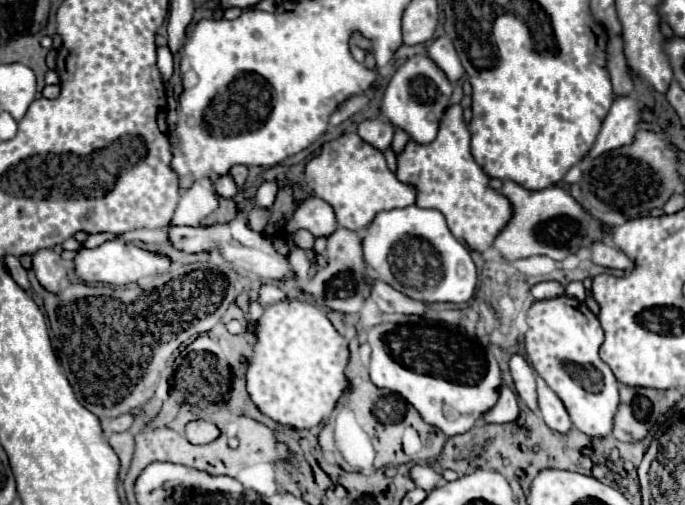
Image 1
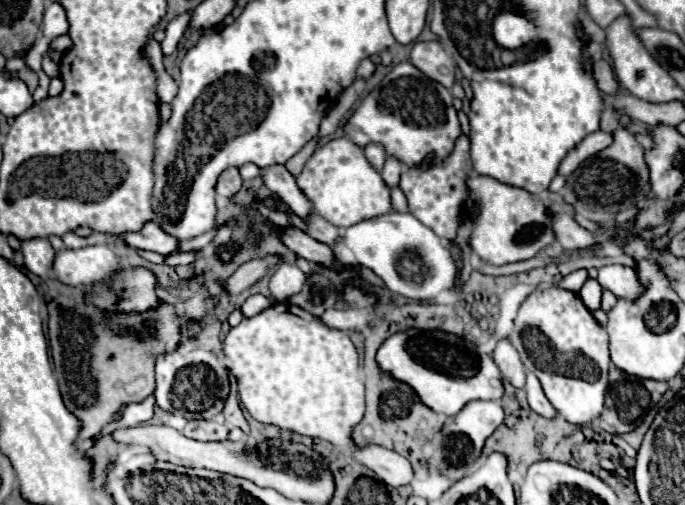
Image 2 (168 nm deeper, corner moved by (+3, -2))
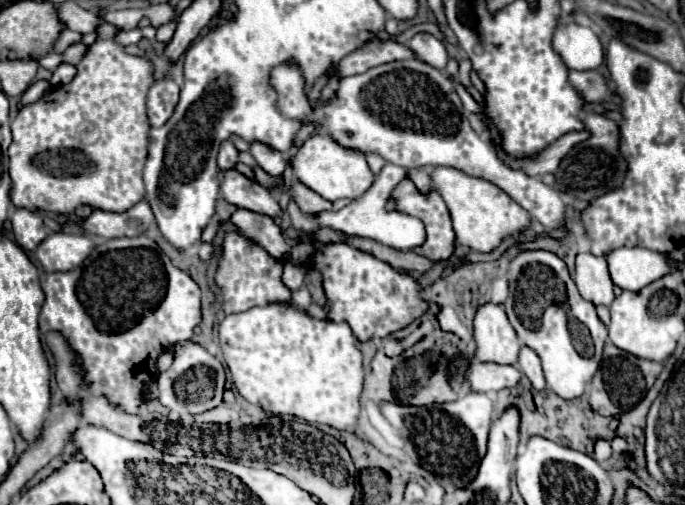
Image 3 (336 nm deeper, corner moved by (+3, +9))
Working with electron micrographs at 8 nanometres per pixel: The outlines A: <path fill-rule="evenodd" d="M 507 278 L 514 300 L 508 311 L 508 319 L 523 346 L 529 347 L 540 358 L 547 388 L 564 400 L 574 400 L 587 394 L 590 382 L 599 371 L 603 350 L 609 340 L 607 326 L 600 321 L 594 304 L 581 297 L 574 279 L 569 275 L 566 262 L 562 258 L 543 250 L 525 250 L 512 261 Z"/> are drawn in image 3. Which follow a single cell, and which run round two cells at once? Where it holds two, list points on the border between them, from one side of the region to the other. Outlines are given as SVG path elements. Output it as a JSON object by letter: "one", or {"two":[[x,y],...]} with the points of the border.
{"A":"one"}

